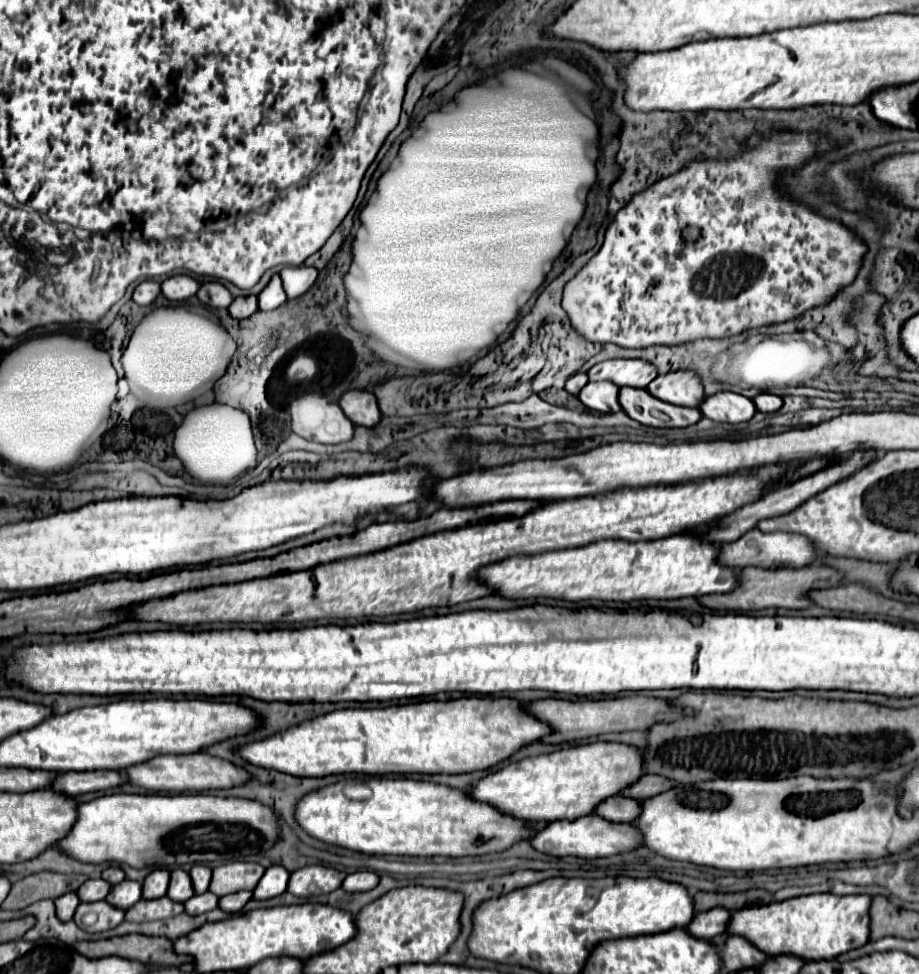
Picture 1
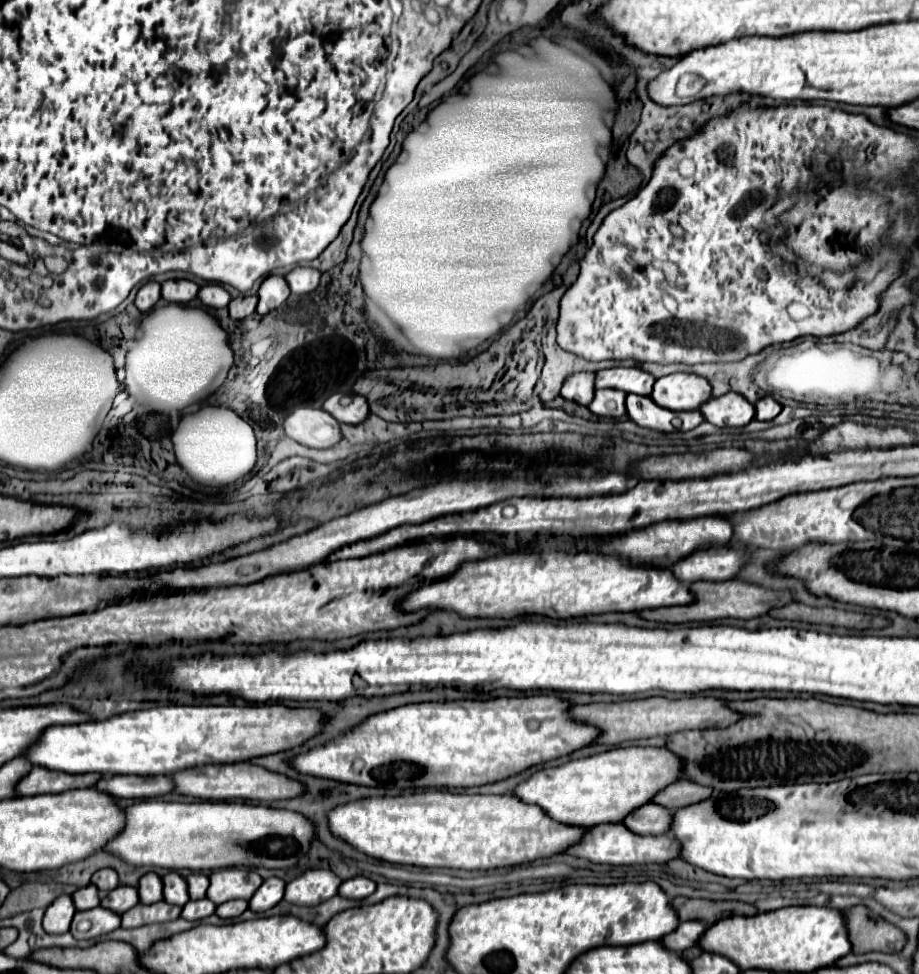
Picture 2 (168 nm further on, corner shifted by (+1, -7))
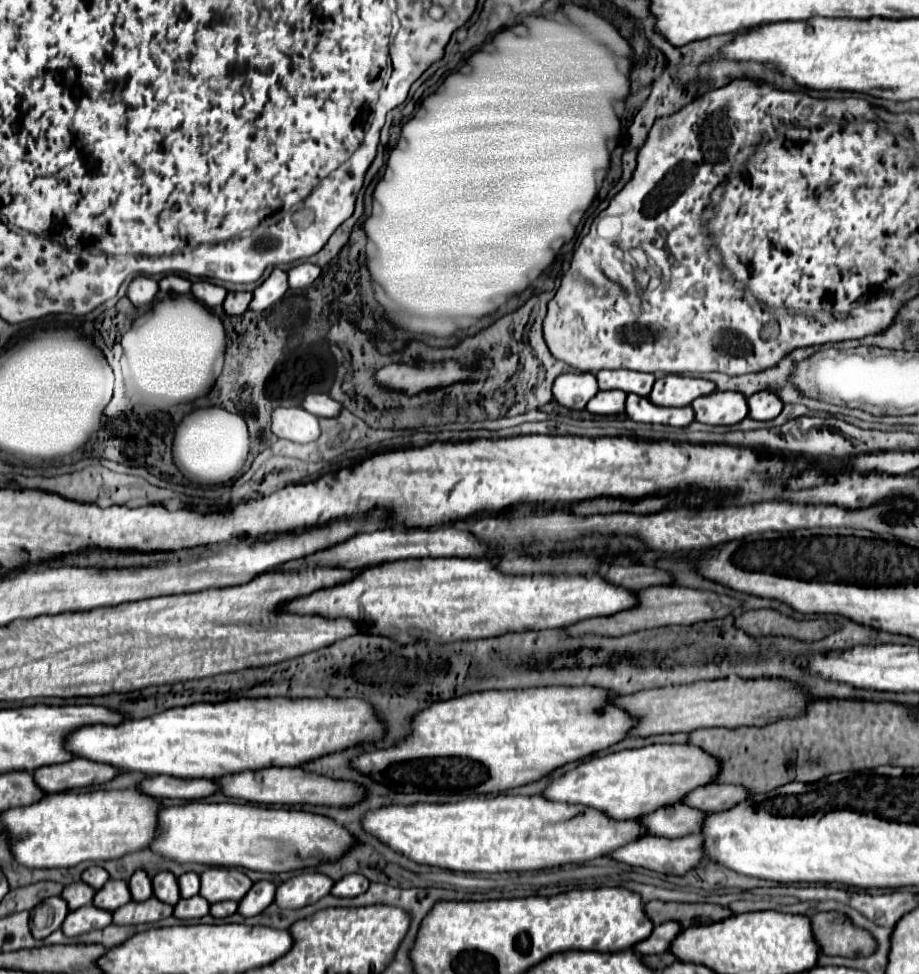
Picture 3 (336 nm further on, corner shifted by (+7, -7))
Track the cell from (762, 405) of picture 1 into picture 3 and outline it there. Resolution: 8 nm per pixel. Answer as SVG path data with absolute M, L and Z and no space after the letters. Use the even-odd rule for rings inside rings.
M771 391L755 393L751 395L751 399L747 399L747 403L749 403L749 417L755 421L771 421L783 409L783 403Z

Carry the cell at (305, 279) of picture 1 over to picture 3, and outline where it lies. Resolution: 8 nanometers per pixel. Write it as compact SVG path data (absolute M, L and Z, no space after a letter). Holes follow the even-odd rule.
M299 263L293 269L289 269L289 287L291 289L303 289L309 287L317 277L321 269L313 263Z

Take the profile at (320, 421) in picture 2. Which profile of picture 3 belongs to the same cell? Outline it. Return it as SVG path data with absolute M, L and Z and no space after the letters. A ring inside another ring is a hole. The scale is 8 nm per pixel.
M279 407L273 411L271 421L271 429L277 437L295 443L311 443L321 435L319 417L303 407Z

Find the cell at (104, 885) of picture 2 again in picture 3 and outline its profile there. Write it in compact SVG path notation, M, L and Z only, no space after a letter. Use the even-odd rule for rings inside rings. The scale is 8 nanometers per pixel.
M89 867L87 871L83 871L83 875L81 875L81 879L87 883L87 885L91 885L95 891L99 891L107 881L109 881L109 873L103 869L103 867Z

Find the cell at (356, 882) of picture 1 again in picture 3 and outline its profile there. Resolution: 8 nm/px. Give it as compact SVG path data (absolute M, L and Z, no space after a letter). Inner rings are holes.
M353 873L353 875L345 875L341 881L337 881L331 889L331 895L335 897L357 897L361 893L365 893L369 887L369 881L359 875L359 873Z

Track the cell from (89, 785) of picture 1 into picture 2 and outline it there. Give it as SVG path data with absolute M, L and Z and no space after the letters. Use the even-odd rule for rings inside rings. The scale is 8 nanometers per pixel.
M115 775L115 777L103 777L95 787L99 791L123 799L151 799L173 791L173 785L169 785L169 775L155 775L155 777Z

